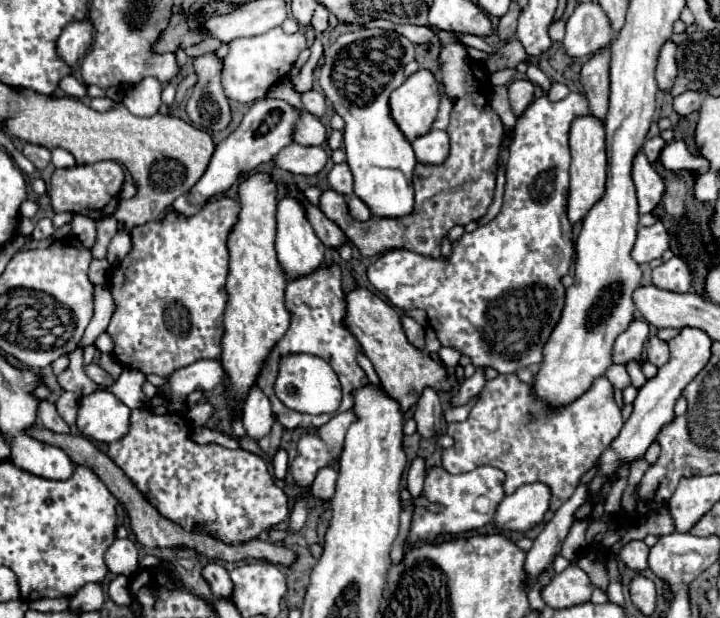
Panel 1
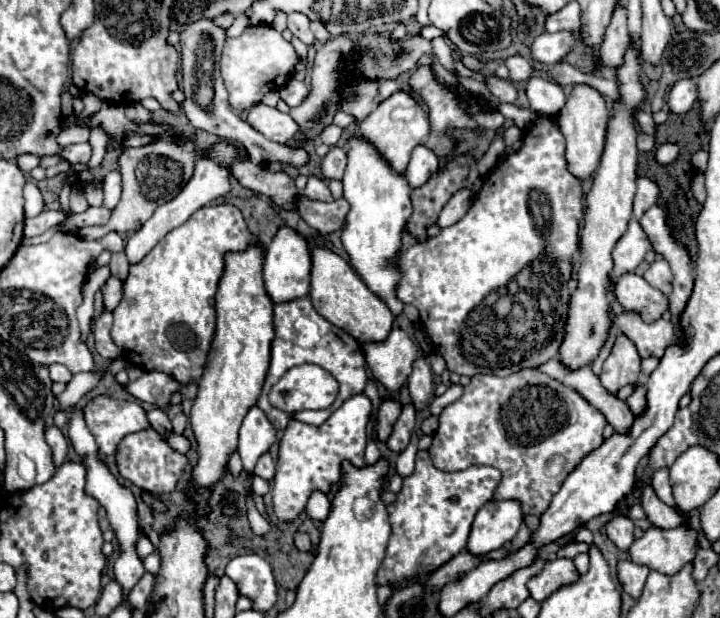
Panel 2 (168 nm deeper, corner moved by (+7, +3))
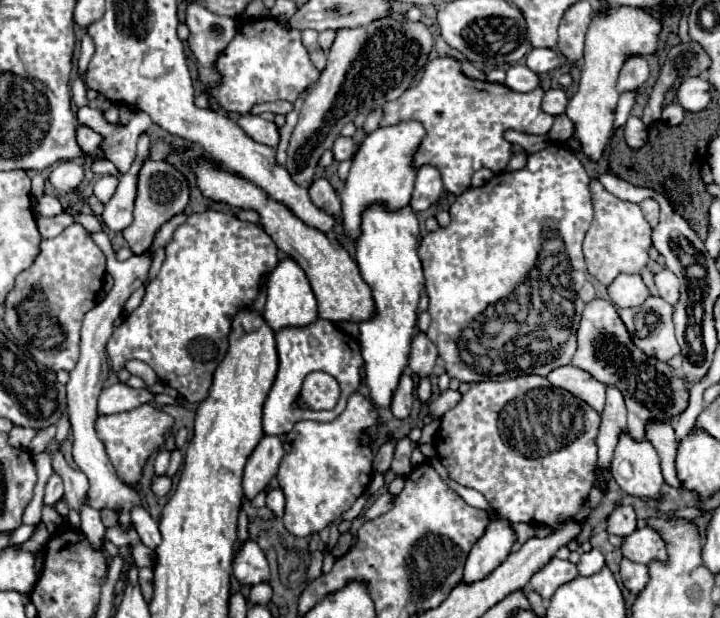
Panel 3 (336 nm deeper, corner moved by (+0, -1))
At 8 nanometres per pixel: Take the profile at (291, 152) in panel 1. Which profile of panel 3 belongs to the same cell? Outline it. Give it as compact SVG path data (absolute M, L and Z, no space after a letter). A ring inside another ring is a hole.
M192 2L188 6L188 18L186 18L186 24L190 28L190 38L188 38L188 46L190 46L190 52L194 54L196 58L196 64L198 64L198 82L202 84L202 90L204 90L204 96L208 98L208 106L210 110L214 112L224 112L226 110L218 104L218 100L212 96L212 90L220 88L222 84L222 74L220 70L216 68L216 60L218 56L226 50L226 46L230 44L230 40L238 34L238 22L230 16L220 16L220 14L214 14L210 10L206 10L204 6Z

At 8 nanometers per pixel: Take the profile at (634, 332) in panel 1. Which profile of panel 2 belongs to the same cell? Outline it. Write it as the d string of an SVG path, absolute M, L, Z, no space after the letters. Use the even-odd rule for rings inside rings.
M619 334L609 358L603 364L603 372L599 376L601 384L611 394L617 394L623 386L639 378L639 370L641 370L641 358L637 354L637 348L623 334Z

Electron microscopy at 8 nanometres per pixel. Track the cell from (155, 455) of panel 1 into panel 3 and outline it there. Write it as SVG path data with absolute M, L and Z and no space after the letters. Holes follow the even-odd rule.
M154 476L152 478L152 492L158 496L158 498L162 498L162 496L166 496L168 492L170 492L170 486L172 486L172 478L170 476Z

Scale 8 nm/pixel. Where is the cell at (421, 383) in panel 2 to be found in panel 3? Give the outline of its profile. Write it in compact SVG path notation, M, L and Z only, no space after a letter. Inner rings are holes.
M420 332L412 342L408 370L420 378L428 378L428 376L432 376L436 356L438 356L436 346L426 338L426 334Z

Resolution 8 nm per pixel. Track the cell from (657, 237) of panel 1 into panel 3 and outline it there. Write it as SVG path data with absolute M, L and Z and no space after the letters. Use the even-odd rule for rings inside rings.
M598 180L590 182L590 190L594 204L594 222L584 238L586 268L596 280L600 280L604 286L610 286L618 274L638 274L648 264L652 228L638 204L618 200L616 196L606 192Z

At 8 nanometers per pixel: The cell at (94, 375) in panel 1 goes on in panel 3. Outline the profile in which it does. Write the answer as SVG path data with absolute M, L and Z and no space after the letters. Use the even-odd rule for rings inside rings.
M76 224L68 226L62 234L50 240L42 240L40 252L32 266L18 274L14 288L6 296L4 302L4 324L14 334L14 338L36 358L36 362L46 368L58 370L74 370L80 356L80 326L84 314L96 304L96 294L102 290L102 278L106 274L106 254L88 238L88 232Z

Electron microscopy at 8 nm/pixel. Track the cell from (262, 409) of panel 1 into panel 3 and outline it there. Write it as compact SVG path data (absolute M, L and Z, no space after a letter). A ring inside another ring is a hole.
M264 434L264 438L254 448L254 452L250 454L246 468L244 468L242 488L244 488L244 496L248 500L254 500L258 492L268 488L272 476L278 470L282 456L284 456L284 448L282 448L280 438Z

